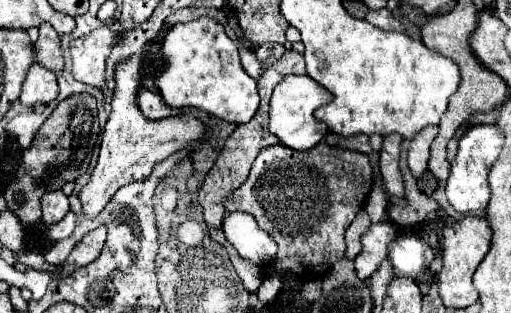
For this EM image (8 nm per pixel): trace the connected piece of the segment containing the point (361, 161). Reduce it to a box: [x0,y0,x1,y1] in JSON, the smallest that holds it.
[224,141,372,279]

